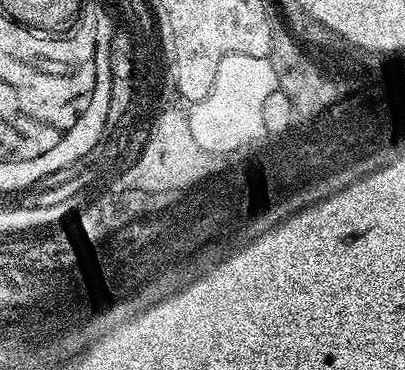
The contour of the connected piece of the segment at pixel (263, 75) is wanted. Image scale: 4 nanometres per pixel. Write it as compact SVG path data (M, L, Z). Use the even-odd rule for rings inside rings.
M225 56L217 68L217 76L213 76L213 88L209 88L209 96L205 100L194 103L186 111L189 128L195 133L195 138L203 146L211 150L230 150L254 135L259 134L259 126L262 124L262 108L270 103L271 94L279 86L278 73L273 70L269 58L261 56Z

